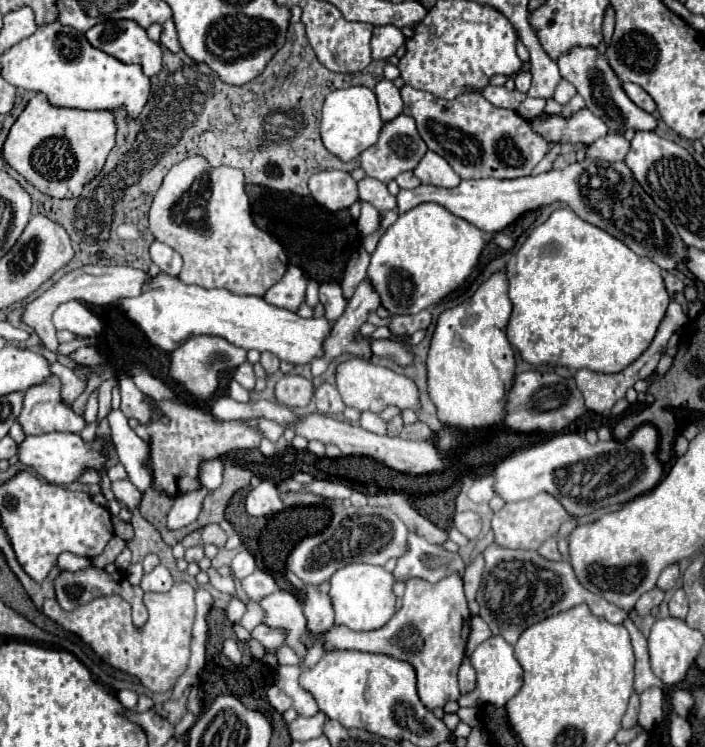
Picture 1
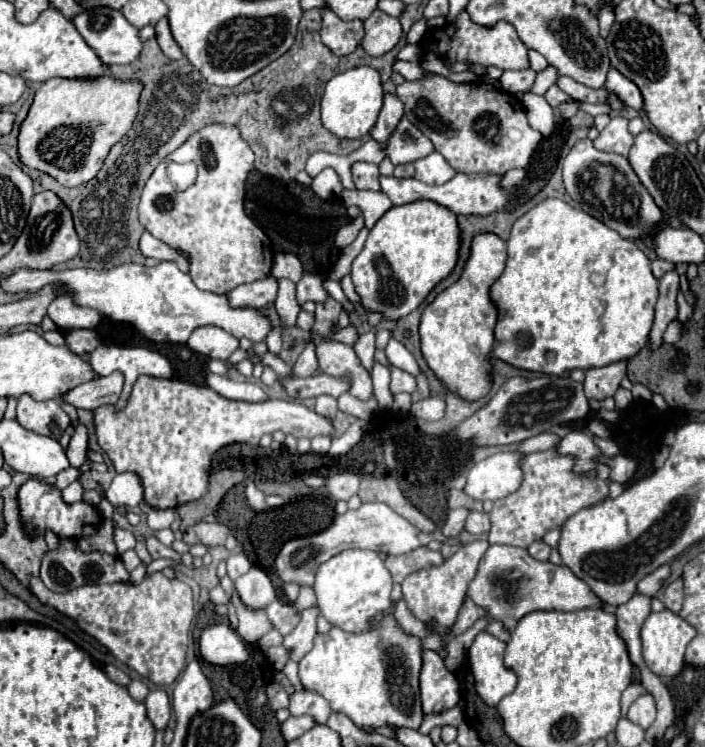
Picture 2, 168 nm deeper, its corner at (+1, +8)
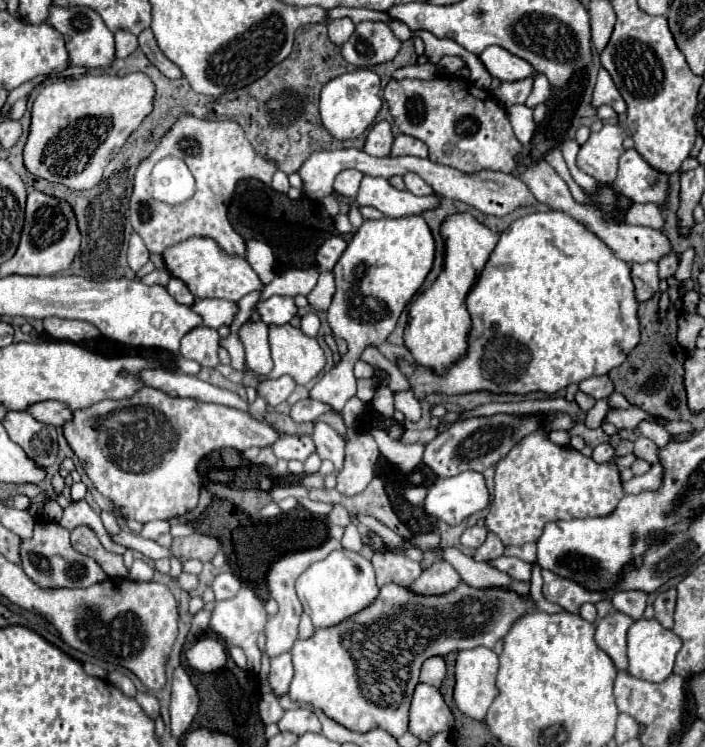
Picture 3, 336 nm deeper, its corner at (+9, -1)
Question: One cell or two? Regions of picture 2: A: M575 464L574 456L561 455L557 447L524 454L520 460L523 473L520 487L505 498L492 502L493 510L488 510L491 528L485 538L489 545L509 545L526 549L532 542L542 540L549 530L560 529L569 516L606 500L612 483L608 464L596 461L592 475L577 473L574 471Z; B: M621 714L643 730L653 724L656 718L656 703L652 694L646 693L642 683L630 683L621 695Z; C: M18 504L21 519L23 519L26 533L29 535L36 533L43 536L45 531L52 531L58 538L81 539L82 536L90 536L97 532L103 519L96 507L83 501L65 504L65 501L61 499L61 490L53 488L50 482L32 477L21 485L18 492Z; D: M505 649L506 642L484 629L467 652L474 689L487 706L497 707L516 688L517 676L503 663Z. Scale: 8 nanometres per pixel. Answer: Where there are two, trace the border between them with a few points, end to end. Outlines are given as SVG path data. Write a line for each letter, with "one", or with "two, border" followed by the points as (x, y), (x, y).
A: one
B: two, border (645, 693), (642, 693), (627, 708), (627, 714)
C: one
D: one

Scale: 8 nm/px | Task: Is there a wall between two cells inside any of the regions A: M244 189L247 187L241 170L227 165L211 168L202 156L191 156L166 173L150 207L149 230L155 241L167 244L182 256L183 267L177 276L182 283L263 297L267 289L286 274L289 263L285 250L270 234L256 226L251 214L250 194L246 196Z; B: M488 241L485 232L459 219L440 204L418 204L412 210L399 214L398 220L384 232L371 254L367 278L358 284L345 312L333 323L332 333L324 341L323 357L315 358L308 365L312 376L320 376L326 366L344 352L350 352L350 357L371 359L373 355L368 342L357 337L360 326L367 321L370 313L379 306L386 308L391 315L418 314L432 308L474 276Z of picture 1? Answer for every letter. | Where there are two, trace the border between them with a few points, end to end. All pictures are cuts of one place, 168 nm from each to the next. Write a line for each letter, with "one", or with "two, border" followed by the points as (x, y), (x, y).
A: one
B: two, border (367, 277), (376, 290), (381, 305)

